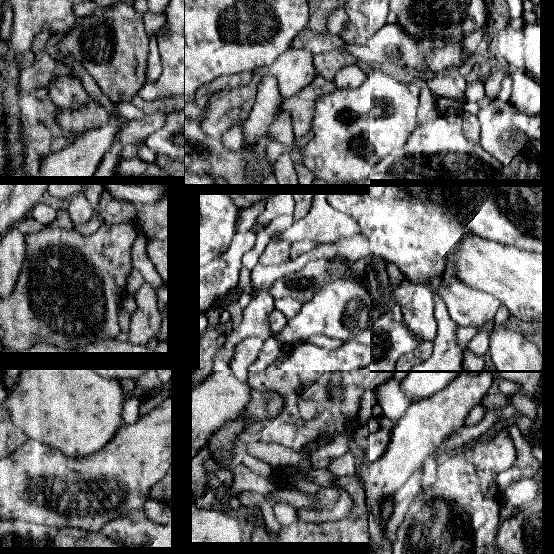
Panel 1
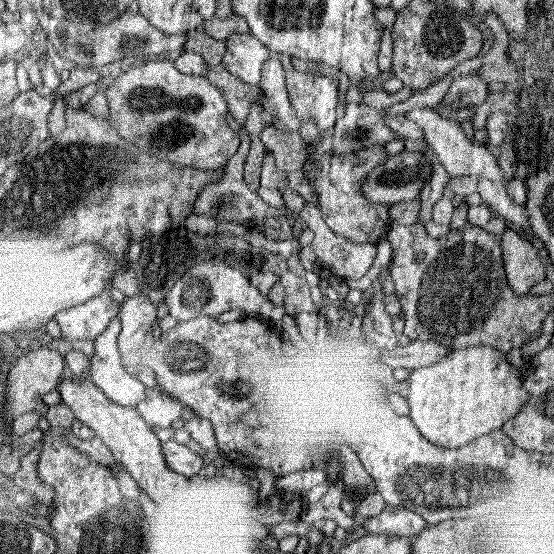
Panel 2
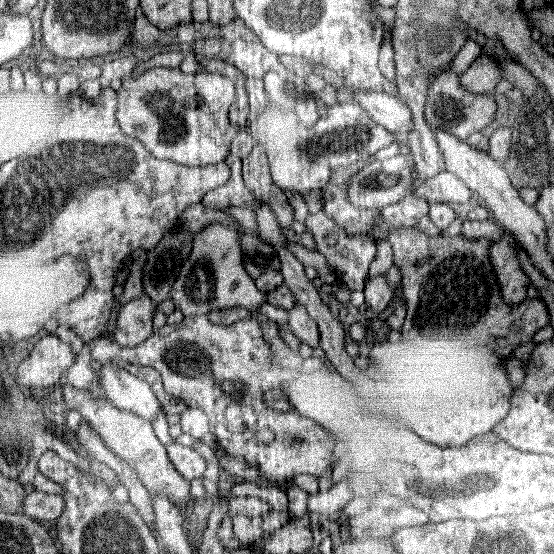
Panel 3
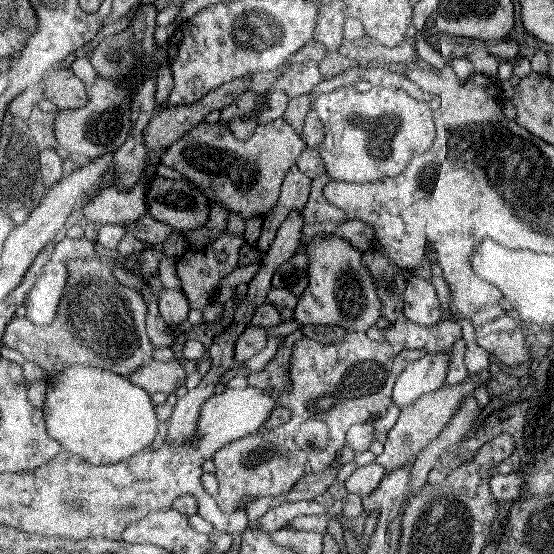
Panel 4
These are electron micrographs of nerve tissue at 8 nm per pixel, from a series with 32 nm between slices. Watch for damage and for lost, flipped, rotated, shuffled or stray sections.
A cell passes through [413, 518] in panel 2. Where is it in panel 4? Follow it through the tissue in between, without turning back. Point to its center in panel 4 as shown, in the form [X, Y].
[169, 529]

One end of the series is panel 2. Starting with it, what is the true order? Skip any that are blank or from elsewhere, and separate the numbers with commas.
2, 1, 3, 4

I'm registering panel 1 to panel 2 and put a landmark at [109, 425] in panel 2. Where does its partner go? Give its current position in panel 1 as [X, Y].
[444, 413]

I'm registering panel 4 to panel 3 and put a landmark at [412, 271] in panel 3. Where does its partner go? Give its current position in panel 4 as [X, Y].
[140, 289]

